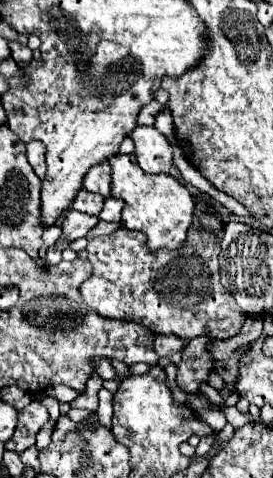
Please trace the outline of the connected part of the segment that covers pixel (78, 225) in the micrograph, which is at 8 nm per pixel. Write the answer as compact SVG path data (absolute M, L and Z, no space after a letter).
M69 209L65 213L65 219L61 223L63 227L63 237L67 241L75 241L79 237L85 237L95 225L99 223L99 217L95 215L87 215L87 213L79 213L75 209Z

